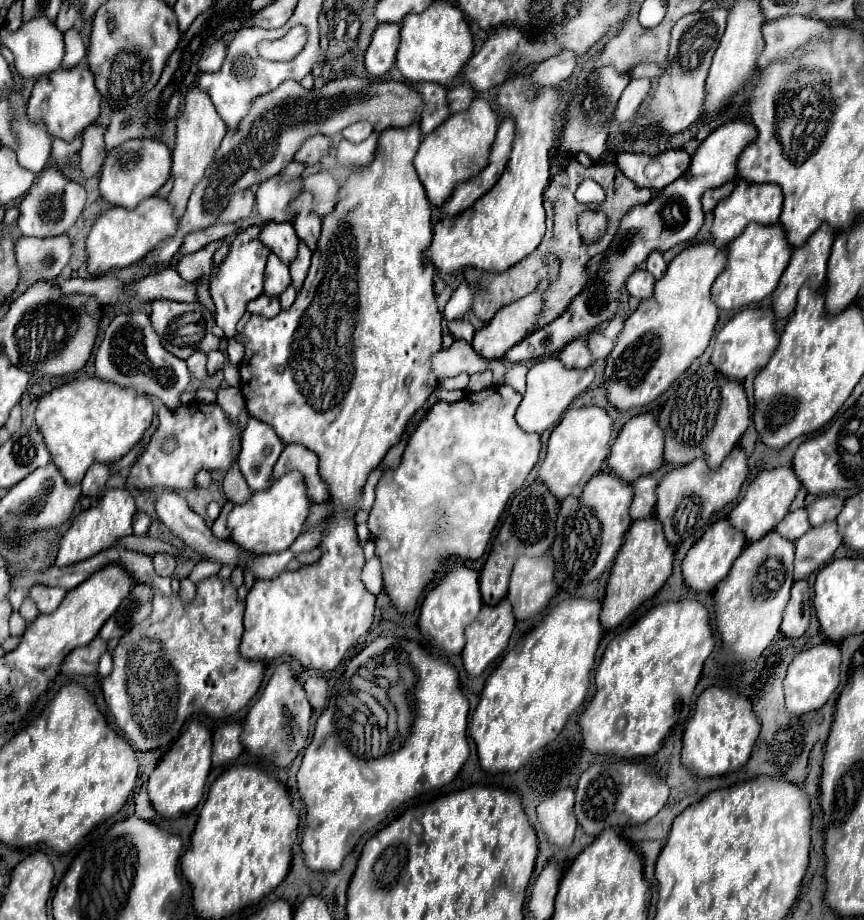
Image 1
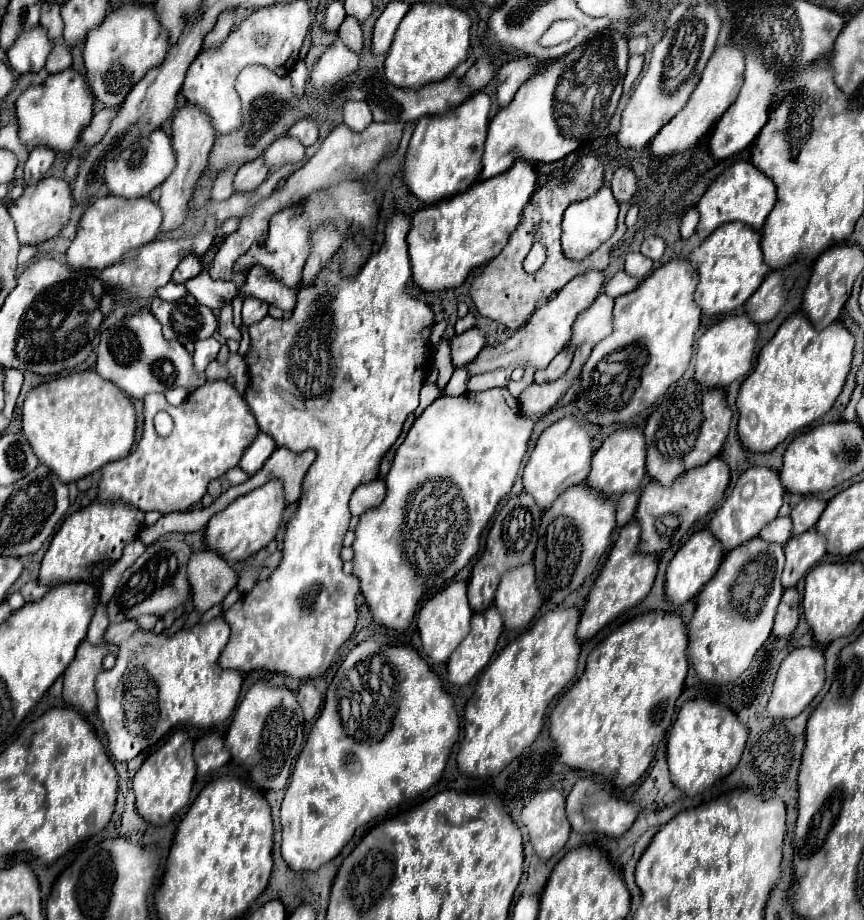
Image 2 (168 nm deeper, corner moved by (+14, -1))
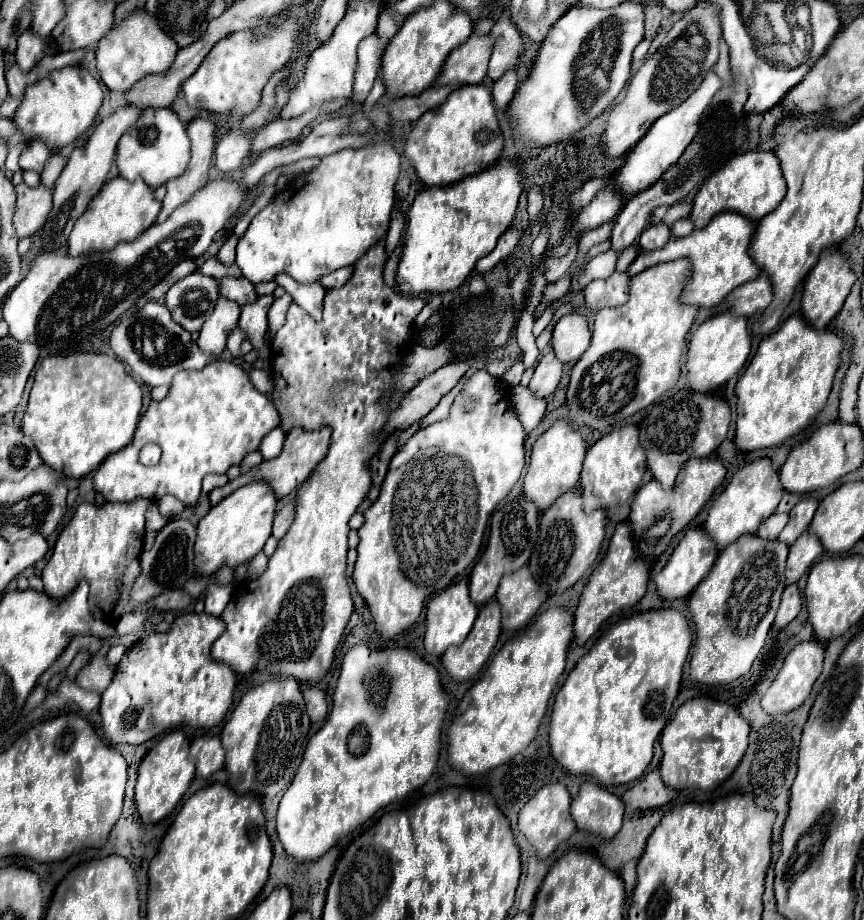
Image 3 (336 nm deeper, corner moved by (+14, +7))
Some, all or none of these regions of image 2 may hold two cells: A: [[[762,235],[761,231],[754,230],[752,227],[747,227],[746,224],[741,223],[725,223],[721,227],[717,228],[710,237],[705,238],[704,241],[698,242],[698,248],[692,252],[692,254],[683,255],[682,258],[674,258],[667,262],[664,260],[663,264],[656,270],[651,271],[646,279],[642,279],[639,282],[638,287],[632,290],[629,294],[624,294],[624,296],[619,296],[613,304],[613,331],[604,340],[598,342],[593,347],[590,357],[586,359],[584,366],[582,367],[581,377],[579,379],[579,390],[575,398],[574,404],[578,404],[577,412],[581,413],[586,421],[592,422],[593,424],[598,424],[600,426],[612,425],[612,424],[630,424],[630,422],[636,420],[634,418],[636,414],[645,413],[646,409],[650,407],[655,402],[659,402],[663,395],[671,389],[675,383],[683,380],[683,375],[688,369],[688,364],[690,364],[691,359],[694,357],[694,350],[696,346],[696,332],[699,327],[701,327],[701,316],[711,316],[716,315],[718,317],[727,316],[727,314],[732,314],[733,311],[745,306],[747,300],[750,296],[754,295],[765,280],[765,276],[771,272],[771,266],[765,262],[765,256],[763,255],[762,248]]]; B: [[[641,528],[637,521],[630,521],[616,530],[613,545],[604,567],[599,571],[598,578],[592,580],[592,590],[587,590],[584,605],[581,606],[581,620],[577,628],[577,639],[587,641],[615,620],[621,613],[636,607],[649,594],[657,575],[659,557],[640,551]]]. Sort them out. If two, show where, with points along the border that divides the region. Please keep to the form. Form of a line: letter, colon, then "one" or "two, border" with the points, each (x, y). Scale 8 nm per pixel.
A: two, border (685, 256), (697, 269), (698, 280), (693, 292), (693, 298), (701, 315)
B: one

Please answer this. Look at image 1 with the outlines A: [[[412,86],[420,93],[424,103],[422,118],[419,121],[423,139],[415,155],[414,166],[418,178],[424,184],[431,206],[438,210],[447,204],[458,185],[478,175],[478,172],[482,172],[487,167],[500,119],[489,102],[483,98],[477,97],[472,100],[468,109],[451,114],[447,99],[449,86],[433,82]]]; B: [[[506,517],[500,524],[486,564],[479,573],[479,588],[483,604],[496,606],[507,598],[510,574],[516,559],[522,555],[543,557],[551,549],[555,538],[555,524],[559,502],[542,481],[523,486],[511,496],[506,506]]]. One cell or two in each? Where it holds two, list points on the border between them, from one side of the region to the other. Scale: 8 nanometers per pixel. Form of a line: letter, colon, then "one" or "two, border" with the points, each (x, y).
A: two, border (450, 113), (442, 122), (423, 136)
B: one

